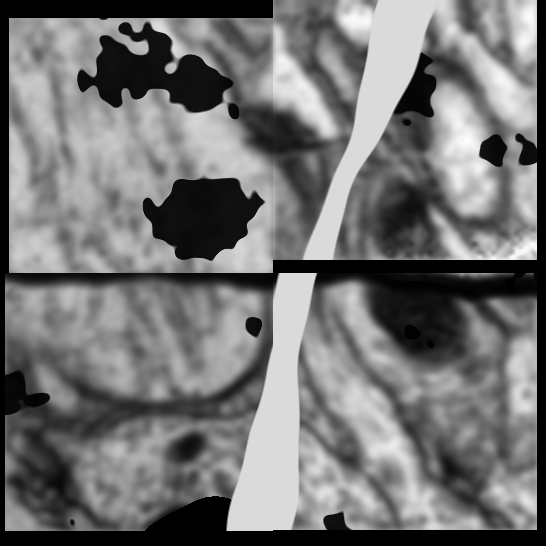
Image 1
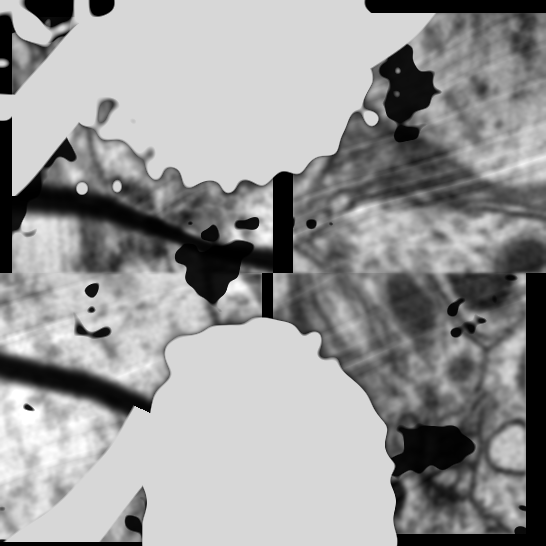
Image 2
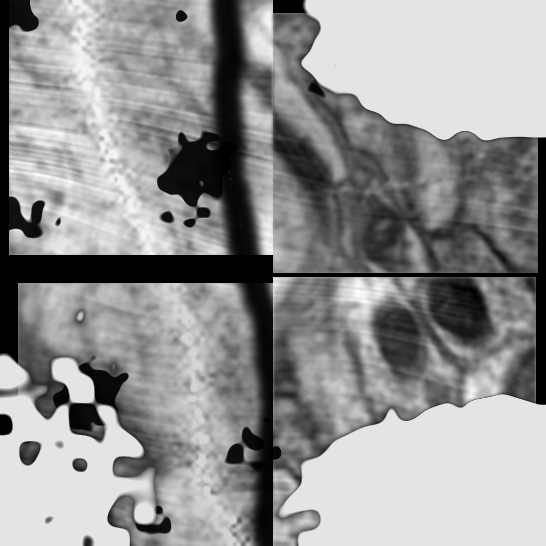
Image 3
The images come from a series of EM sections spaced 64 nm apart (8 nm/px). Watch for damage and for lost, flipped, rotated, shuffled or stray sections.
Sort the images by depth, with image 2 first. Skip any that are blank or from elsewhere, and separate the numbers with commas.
2, 3, 1

